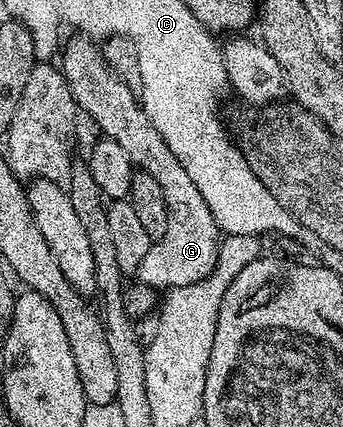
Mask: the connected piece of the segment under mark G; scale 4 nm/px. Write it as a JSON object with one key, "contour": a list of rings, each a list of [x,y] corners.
{"contour":[[[76,37],[76,40],[67,47],[68,44],[59,56],[61,59],[58,59],[58,66],[64,72],[64,80],[77,108],[83,114],[85,111],[100,126],[100,135],[103,138],[114,141],[126,153],[126,157],[132,162],[135,170],[150,173],[150,177],[154,177],[154,181],[158,181],[158,185],[162,189],[162,197],[166,197],[166,213],[168,214],[166,233],[162,233],[162,237],[153,242],[146,257],[142,257],[142,265],[138,265],[135,278],[147,287],[157,289],[194,285],[194,281],[202,281],[216,268],[216,260],[220,254],[222,242],[222,232],[210,213],[210,205],[206,205],[206,201],[202,201],[202,193],[198,193],[198,187],[194,185],[194,181],[190,181],[186,169],[182,169],[181,163],[178,162],[178,157],[174,157],[174,153],[170,153],[170,145],[166,145],[166,141],[162,141],[162,133],[158,133],[158,129],[154,129],[154,121],[150,121],[150,117],[146,117],[137,92],[130,90],[112,72],[110,65],[104,60],[103,50],[87,37]]]}

